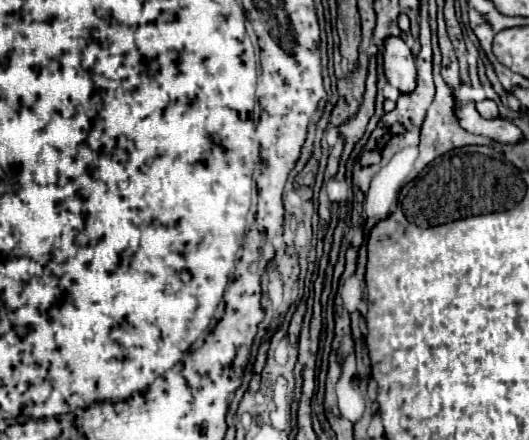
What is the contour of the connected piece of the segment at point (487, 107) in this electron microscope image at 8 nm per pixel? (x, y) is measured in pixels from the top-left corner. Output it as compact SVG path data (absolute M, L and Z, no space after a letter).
M484 99L484 101L476 103L476 109L484 119L496 119L498 117L498 105L490 99Z

